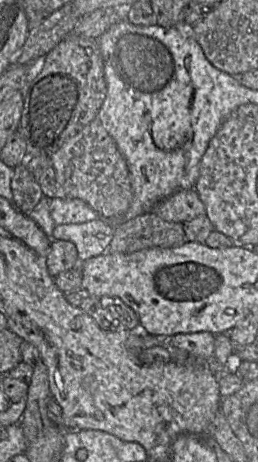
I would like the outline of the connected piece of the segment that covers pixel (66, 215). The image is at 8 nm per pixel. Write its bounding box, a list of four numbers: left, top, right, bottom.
[49,198,100,225]

